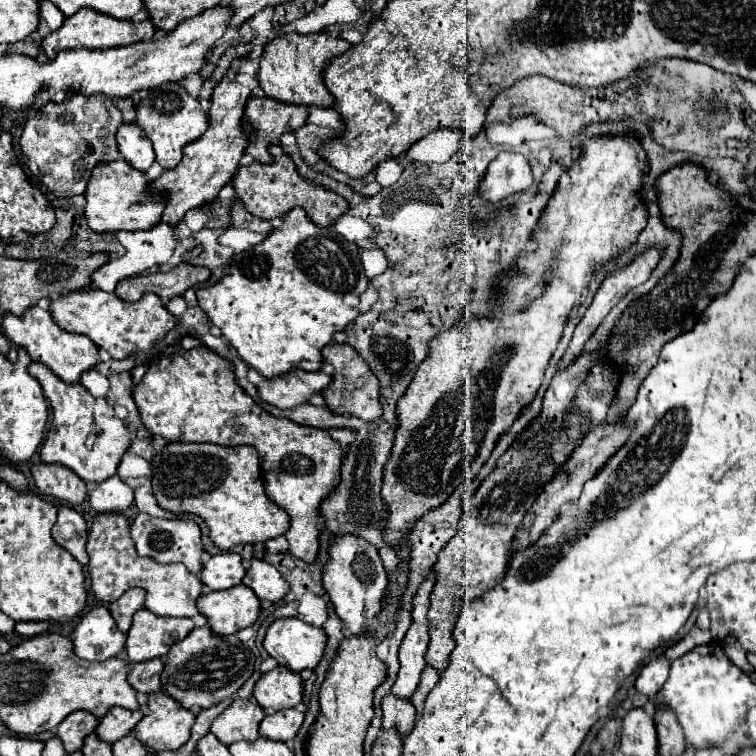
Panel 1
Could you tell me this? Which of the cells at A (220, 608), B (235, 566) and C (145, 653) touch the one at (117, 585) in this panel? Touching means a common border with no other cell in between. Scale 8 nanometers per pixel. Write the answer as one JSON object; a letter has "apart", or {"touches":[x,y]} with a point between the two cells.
{"A":{"touches":[196,602]},"B":{"touches":[201,583]},"C":{"touches":[165,615]}}

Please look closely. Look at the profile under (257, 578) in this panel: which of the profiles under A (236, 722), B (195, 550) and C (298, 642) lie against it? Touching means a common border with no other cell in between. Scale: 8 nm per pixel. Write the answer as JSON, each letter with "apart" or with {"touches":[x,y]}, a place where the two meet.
{"A":"apart","B":"apart","C":"apart"}

